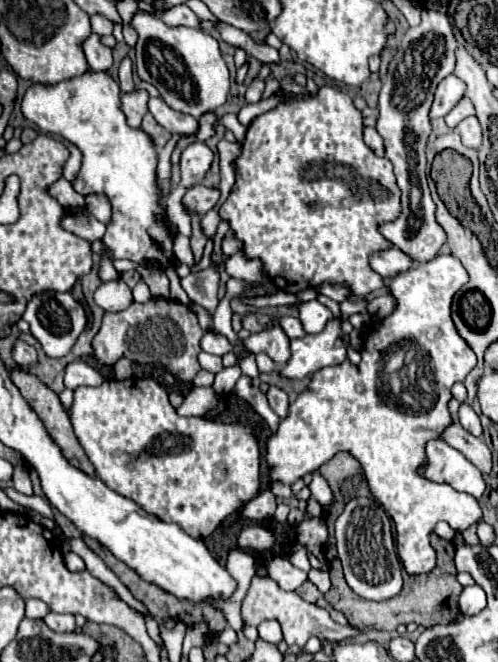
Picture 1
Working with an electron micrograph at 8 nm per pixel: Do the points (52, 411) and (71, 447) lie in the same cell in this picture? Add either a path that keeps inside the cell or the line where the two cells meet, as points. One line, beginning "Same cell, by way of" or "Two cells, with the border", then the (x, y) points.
Same cell, by way of (62, 429)

